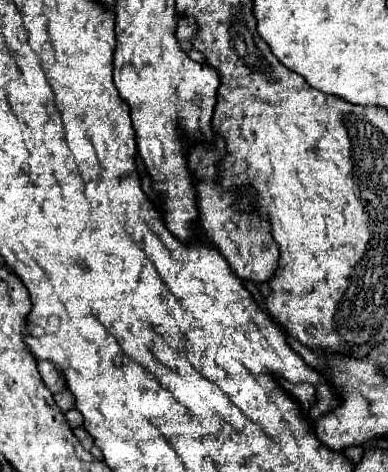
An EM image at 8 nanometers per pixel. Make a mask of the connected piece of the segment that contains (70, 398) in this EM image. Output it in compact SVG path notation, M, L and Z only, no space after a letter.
M64 389L64 391L60 391L60 393L56 393L54 395L54 401L58 403L58 407L66 413L66 411L70 411L72 407L74 407L74 395L68 391L68 389Z

